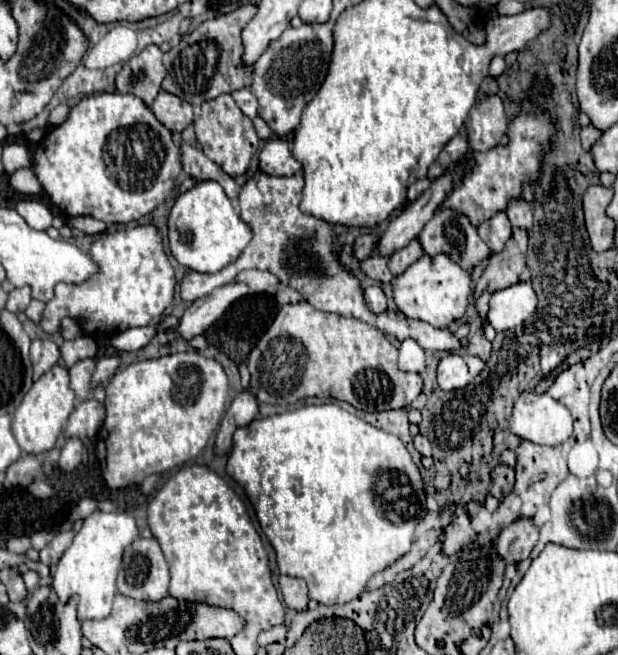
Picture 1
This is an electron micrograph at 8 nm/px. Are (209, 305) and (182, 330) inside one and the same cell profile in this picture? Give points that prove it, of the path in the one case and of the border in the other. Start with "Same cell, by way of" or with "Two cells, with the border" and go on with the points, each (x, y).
Same cell, by way of (195, 317)

